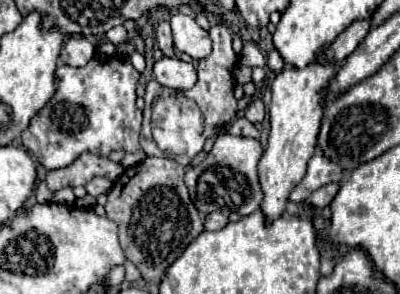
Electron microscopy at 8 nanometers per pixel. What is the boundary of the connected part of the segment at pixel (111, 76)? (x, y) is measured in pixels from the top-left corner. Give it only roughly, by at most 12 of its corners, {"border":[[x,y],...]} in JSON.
{"border":[[94,56],[60,64],[22,132],[46,170],[136,152],[140,74]]}

